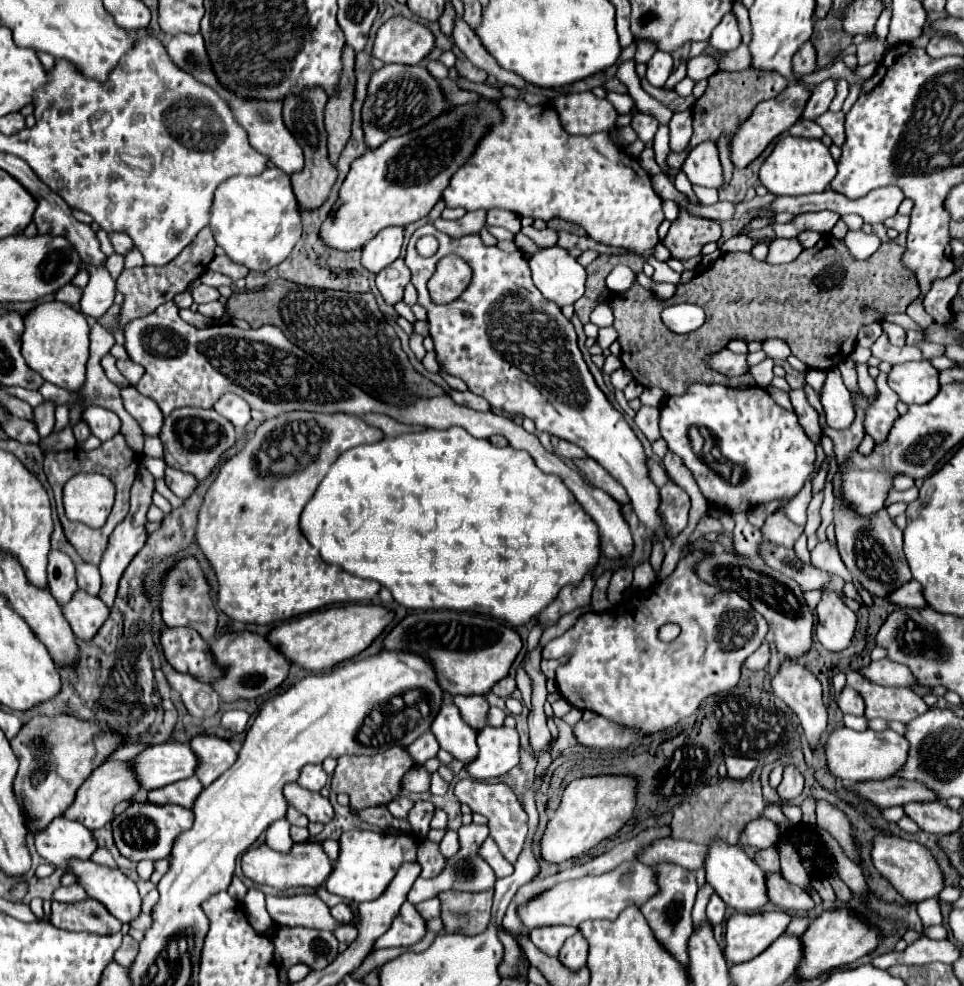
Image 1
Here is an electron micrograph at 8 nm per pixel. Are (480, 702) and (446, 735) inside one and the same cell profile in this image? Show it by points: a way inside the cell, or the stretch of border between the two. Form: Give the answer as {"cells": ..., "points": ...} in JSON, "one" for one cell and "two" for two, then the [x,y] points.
{"cells":"two","points":[[452,698],[457,708],[461,711],[461,716],[463,716],[465,722],[478,731]]}

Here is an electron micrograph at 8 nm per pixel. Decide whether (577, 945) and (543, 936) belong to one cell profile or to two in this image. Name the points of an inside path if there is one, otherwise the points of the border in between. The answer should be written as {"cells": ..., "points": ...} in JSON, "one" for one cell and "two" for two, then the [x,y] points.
{"cells":"two","points":[[559,957],[561,948],[563,948],[563,944],[565,944],[565,942],[571,936],[573,936],[575,932],[578,931]]}

